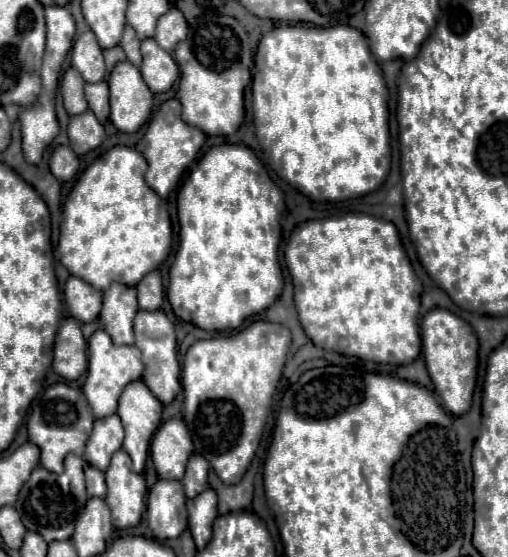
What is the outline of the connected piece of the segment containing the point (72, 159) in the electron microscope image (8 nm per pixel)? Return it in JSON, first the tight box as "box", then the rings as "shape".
{"box":[49,145,79,181],"shape":[[[59,145],[53,149],[49,157],[49,169],[59,181],[69,181],[79,169],[79,159],[67,145]]]}

